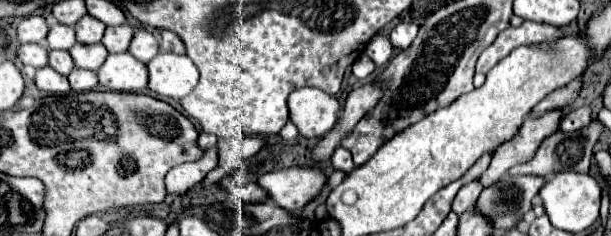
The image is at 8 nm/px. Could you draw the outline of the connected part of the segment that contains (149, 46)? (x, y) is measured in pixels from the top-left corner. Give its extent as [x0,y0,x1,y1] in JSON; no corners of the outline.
[129,28,159,62]

